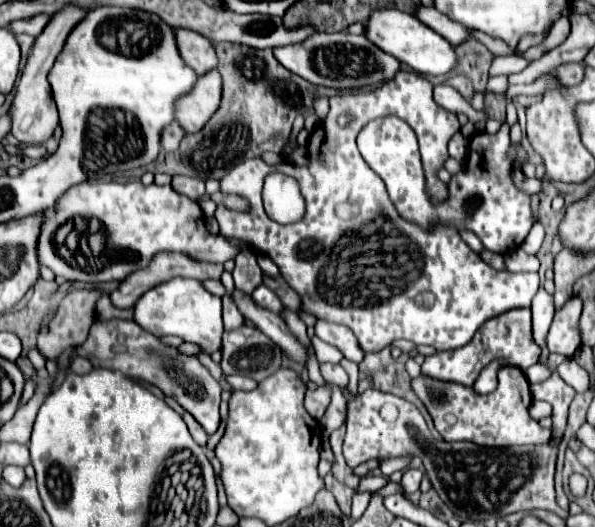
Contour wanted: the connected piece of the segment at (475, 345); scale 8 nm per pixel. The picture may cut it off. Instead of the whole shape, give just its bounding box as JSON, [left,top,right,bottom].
[421,308,539,386]

